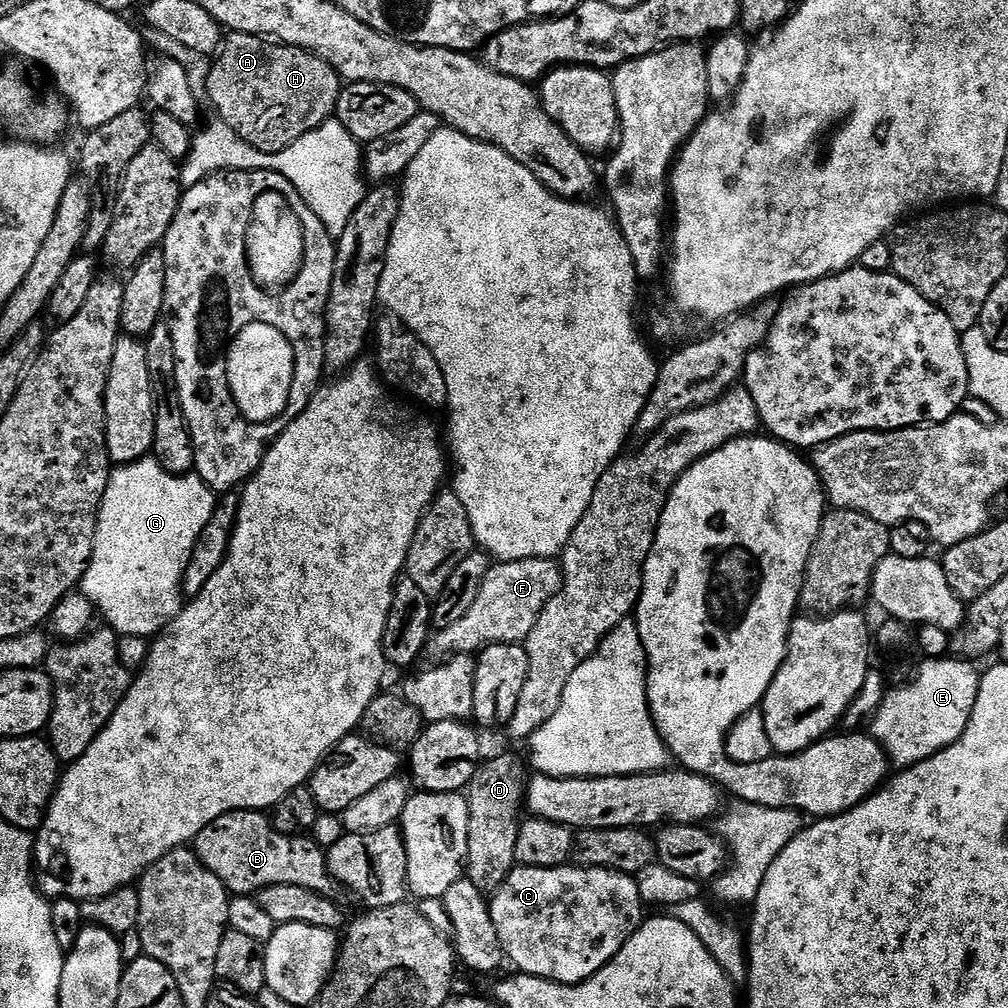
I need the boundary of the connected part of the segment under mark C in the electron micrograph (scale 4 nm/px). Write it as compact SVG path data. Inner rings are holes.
M525 864L512 869L512 872L499 888L495 889L491 897L492 921L500 934L500 943L509 961L517 964L521 973L529 976L543 976L545 980L555 980L557 984L580 984L583 980L589 980L595 972L601 972L622 950L622 946L636 933L637 928L646 919L646 903L640 894L639 883L629 873L618 872L611 868L590 868L587 866L561 866L558 868L539 868Z

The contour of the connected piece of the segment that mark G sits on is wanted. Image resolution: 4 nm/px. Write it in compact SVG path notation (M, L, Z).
M152 459L138 460L135 464L125 464L113 471L108 481L98 550L92 553L92 561L82 581L83 593L89 600L105 605L109 618L116 620L114 628L120 636L152 638L172 623L182 607L184 573L192 561L192 552L198 547L200 537L218 507L217 493L207 479L176 480L174 473L167 472Z

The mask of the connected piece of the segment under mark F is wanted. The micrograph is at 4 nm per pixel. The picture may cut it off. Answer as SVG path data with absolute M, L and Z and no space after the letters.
M546 556L493 563L486 582L482 582L478 602L474 602L467 614L454 622L454 626L439 629L429 639L427 651L433 652L436 658L447 658L457 654L476 654L492 644L527 641L544 607L563 585L561 565Z

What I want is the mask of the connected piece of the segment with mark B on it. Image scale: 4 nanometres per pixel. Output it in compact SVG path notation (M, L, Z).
M241 810L214 818L214 822L200 832L199 855L206 858L236 894L256 894L259 888L271 889L278 884L315 885L316 876L326 872L325 849L311 835L279 832L264 816L267 815L260 810Z

